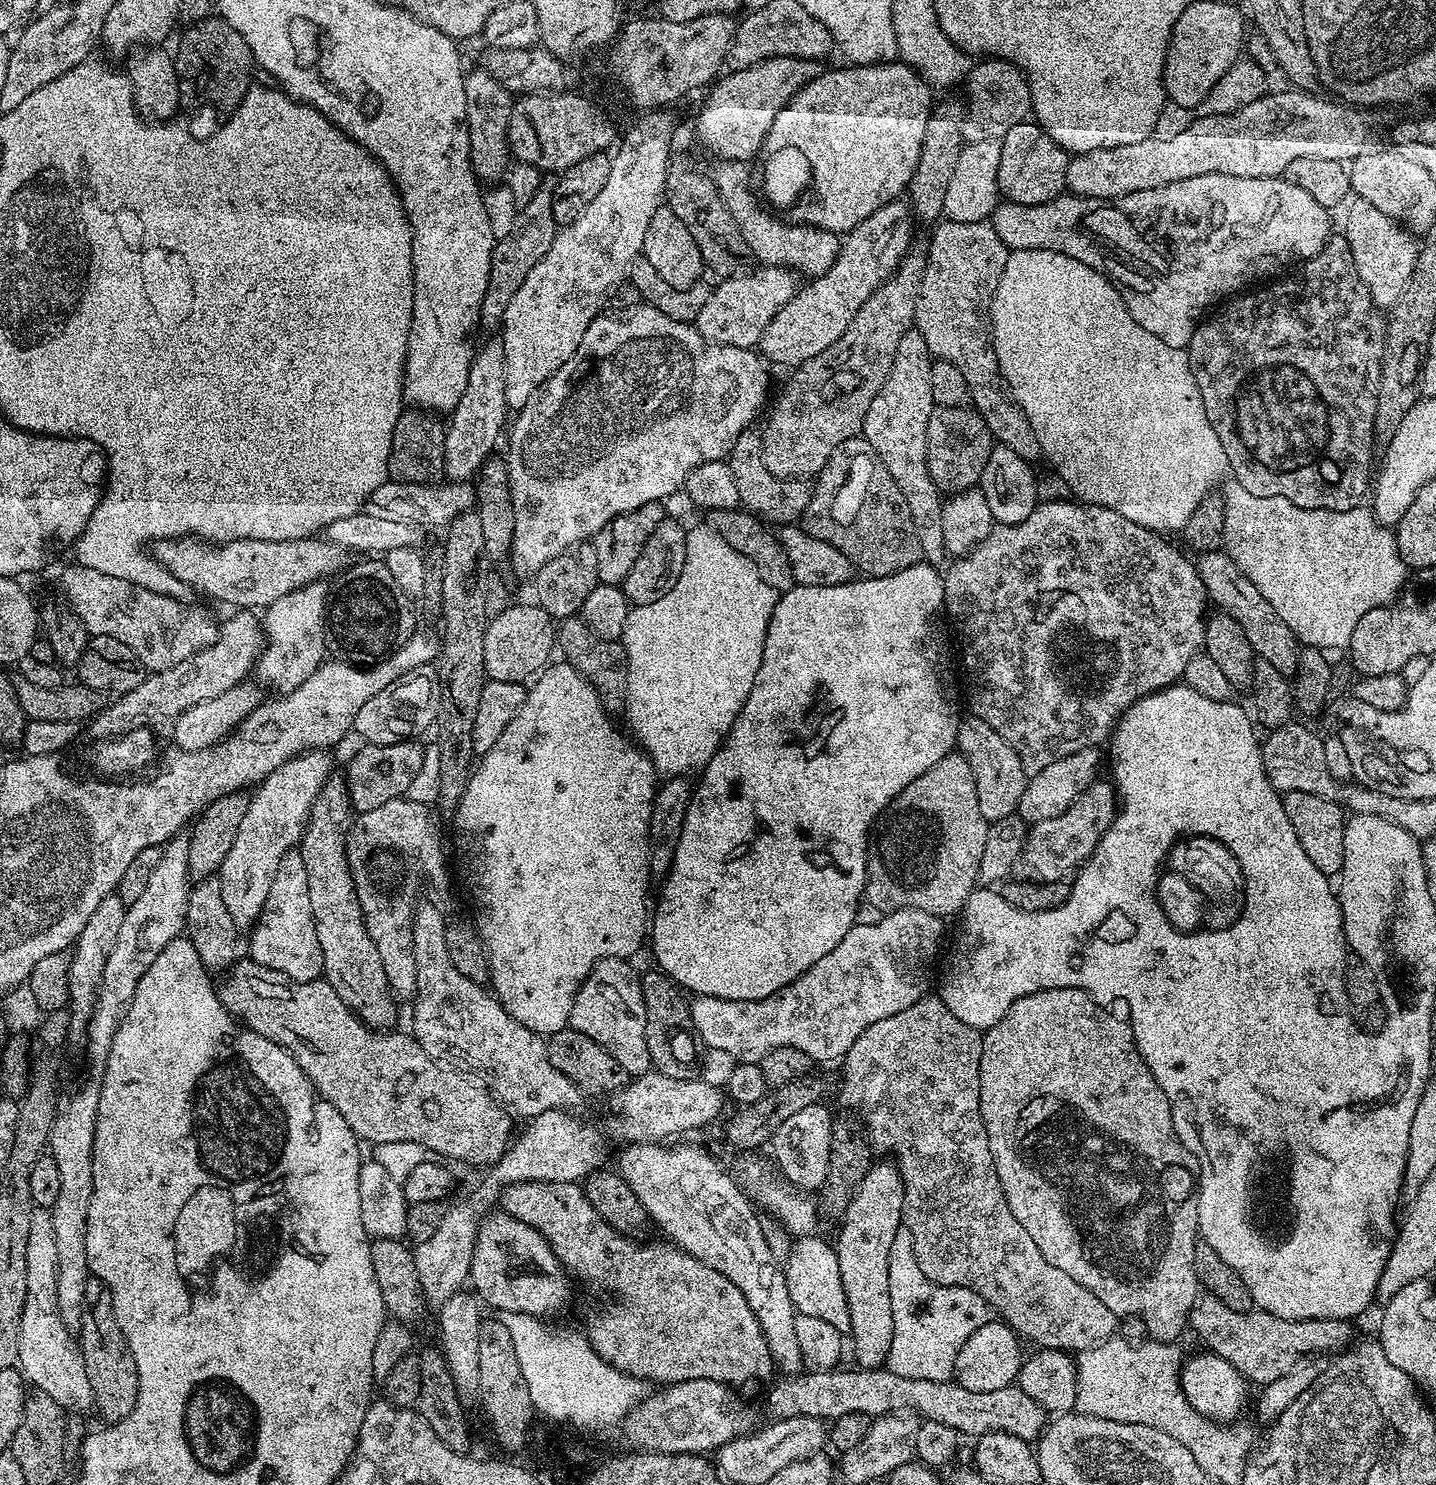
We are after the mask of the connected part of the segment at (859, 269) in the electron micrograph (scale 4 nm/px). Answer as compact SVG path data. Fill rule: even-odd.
M893 202L874 210L866 222L854 226L854 230L843 237L836 264L830 266L828 273L805 283L808 285L805 288L803 285L790 302L770 318L770 326L766 326L758 345L759 355L769 365L799 366L814 358L814 354L822 354L826 346L834 346L846 326L854 322L854 314L862 310L866 298L892 277L900 261L908 255L913 247L912 224L914 217L909 205Z

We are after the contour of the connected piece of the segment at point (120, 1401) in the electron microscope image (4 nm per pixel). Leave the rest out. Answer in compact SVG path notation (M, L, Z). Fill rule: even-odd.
M89 1278L86 1282L84 1313L80 1316L78 1343L84 1359L84 1369L90 1378L95 1411L100 1411L101 1418L108 1424L124 1420L130 1414L130 1410L134 1410L134 1402L138 1402L138 1366L134 1366L134 1354L130 1354L130 1346L118 1326L118 1318L114 1318L114 1302L110 1290L95 1278Z

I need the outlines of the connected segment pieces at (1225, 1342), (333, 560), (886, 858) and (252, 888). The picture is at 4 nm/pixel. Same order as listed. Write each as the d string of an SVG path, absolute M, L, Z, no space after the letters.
M1207 1294L1197 1296L1188 1315L1188 1328L1196 1331L1198 1339L1207 1351L1226 1358L1244 1375L1244 1379L1256 1386L1263 1386L1290 1374L1302 1363L1302 1358L1316 1358L1320 1352L1339 1353L1353 1343L1353 1325L1347 1320L1287 1320L1253 1310L1239 1312L1222 1306L1218 1298Z
M189 534L159 541L155 555L160 565L189 589L197 588L224 604L236 604L237 609L263 610L302 586L327 581L327 576L335 577L345 567L345 553L335 544L318 539L231 540L215 545Z
M958 750L948 752L942 762L934 762L926 774L918 774L902 794L894 797L873 824L868 838L864 899L885 914L913 908L941 918L955 917L980 879L982 850L986 847L989 823L982 818L982 810L978 810L978 790L974 786L974 770L970 770L970 762L966 762Z
M324 750L301 752L300 755L287 760L278 770L274 770L274 774L265 778L251 793L246 814L238 826L237 836L234 837L234 846L230 846L230 854L226 854L218 873L222 886L222 898L226 901L226 910L230 910L237 928L251 929L259 921L264 909L269 907L274 874L278 874L278 866L284 855L299 845L314 802L320 791L324 789L324 783L333 775L332 760L328 756L331 755Z

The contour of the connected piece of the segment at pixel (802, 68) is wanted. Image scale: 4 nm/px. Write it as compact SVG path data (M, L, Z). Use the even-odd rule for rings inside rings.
M779 56L769 60L759 60L754 66L749 68L738 68L721 75L707 89L708 97L704 100L704 105L700 108L700 113L696 116L696 136L716 155L720 160L739 160L741 162L751 161L751 156L761 151L764 147L764 139L774 126L774 118L779 112L790 103L793 96L799 94L803 88L814 78L818 78L822 71L821 61L803 60L802 58L790 58L789 56Z

